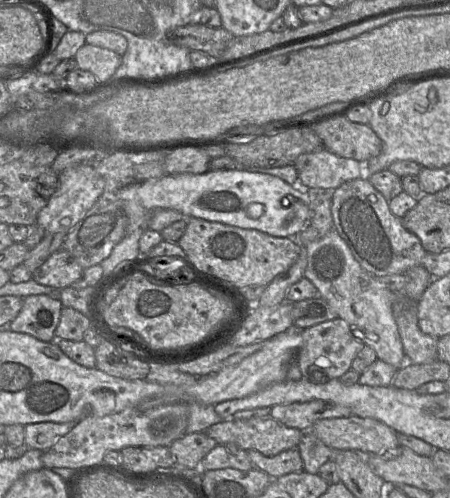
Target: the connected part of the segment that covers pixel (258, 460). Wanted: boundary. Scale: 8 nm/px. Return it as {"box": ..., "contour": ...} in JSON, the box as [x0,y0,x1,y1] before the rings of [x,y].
{"box":[247,448,304,479],"contour":[[[291,448],[275,456],[265,456],[256,450],[247,450],[254,469],[266,472],[272,479],[304,471],[304,463],[298,448]]]}

